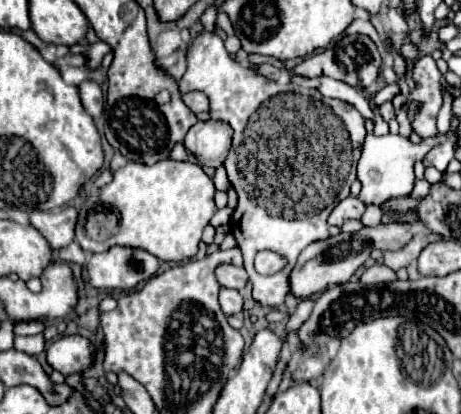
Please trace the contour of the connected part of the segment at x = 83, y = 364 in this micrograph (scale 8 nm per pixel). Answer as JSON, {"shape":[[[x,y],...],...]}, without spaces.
{"shape":[[[61,336],[47,348],[47,362],[63,376],[83,372],[93,358],[93,344],[83,336]]]}

